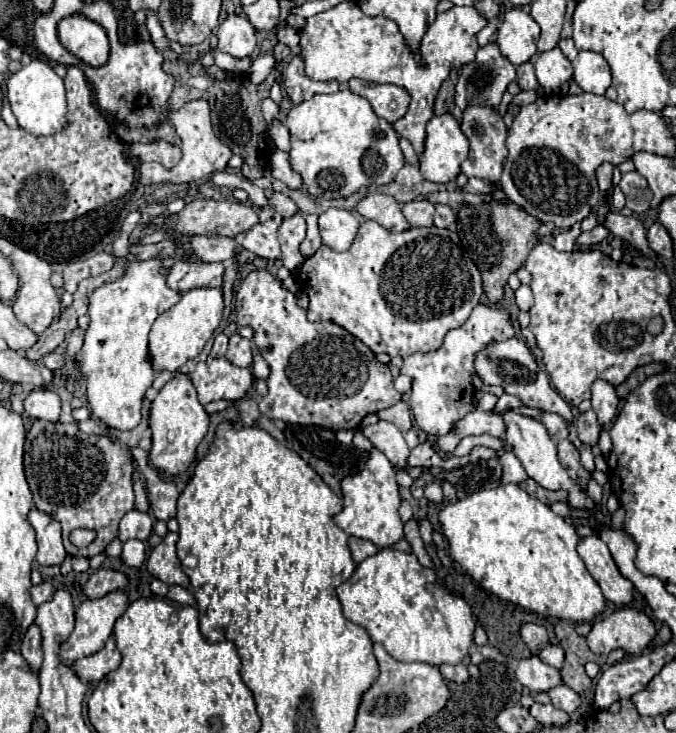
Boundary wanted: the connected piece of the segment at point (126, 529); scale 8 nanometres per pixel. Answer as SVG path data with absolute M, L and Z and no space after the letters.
M137 509L129 511L119 525L119 539L125 543L129 539L141 539L147 541L153 533L153 521L147 513L139 513Z

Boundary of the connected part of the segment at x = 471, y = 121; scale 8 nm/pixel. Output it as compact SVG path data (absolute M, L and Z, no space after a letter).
M469 105L467 109L463 109L463 117L461 117L459 125L463 129L463 135L469 139L469 155L463 161L461 171L467 177L479 177L485 183L499 183L503 159L507 157L507 147L505 147L507 125L505 125L499 109L491 109L491 107L483 107L483 105Z

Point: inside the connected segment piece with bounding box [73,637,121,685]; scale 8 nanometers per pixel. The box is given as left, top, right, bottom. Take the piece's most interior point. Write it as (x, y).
(92, 669)

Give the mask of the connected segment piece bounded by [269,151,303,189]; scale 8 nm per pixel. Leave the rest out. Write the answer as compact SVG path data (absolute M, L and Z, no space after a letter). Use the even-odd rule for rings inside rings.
M275 151L271 161L269 161L269 171L273 177L277 177L279 181L283 181L287 187L291 189L301 189L303 187L303 179L299 177L299 173L295 173L291 169L289 163L289 155L283 151Z

